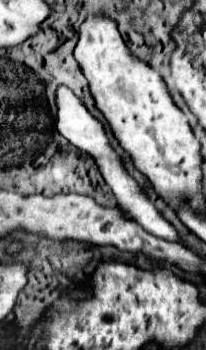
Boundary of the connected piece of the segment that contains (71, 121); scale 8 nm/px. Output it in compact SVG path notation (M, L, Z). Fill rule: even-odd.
M58 85L56 89L56 107L58 107L58 133L68 139L72 145L76 145L78 149L86 151L90 157L94 157L106 185L112 189L118 205L122 211L126 211L138 225L142 225L142 229L146 229L150 235L170 241L170 243L180 243L184 245L184 239L180 237L180 233L174 229L174 225L170 221L164 219L162 213L158 213L158 209L154 207L154 203L150 201L150 197L146 195L146 191L134 181L134 177L130 177L130 173L126 173L124 161L122 157L114 151L114 147L110 145L104 125L86 109L86 105L82 105L82 99L74 95L72 89L68 89L66 85Z

